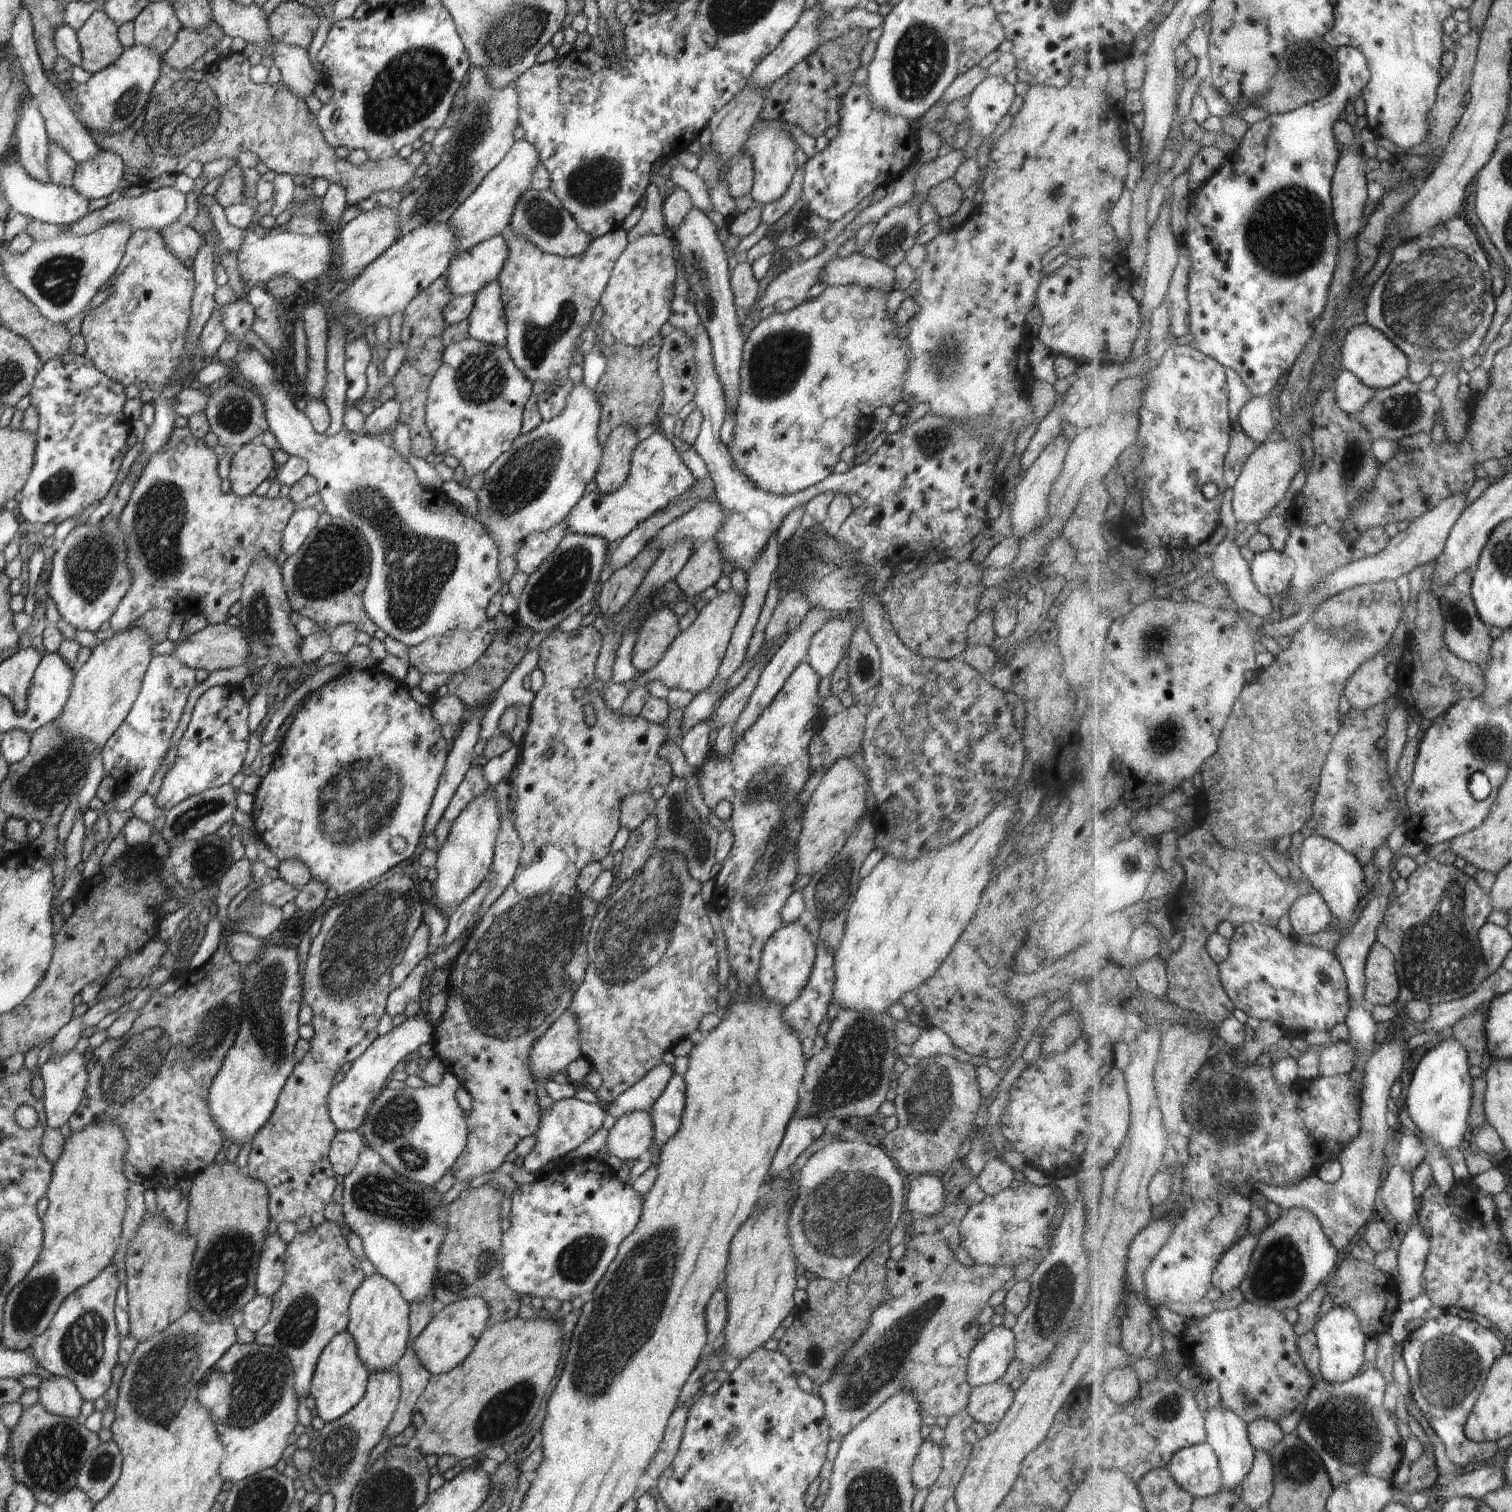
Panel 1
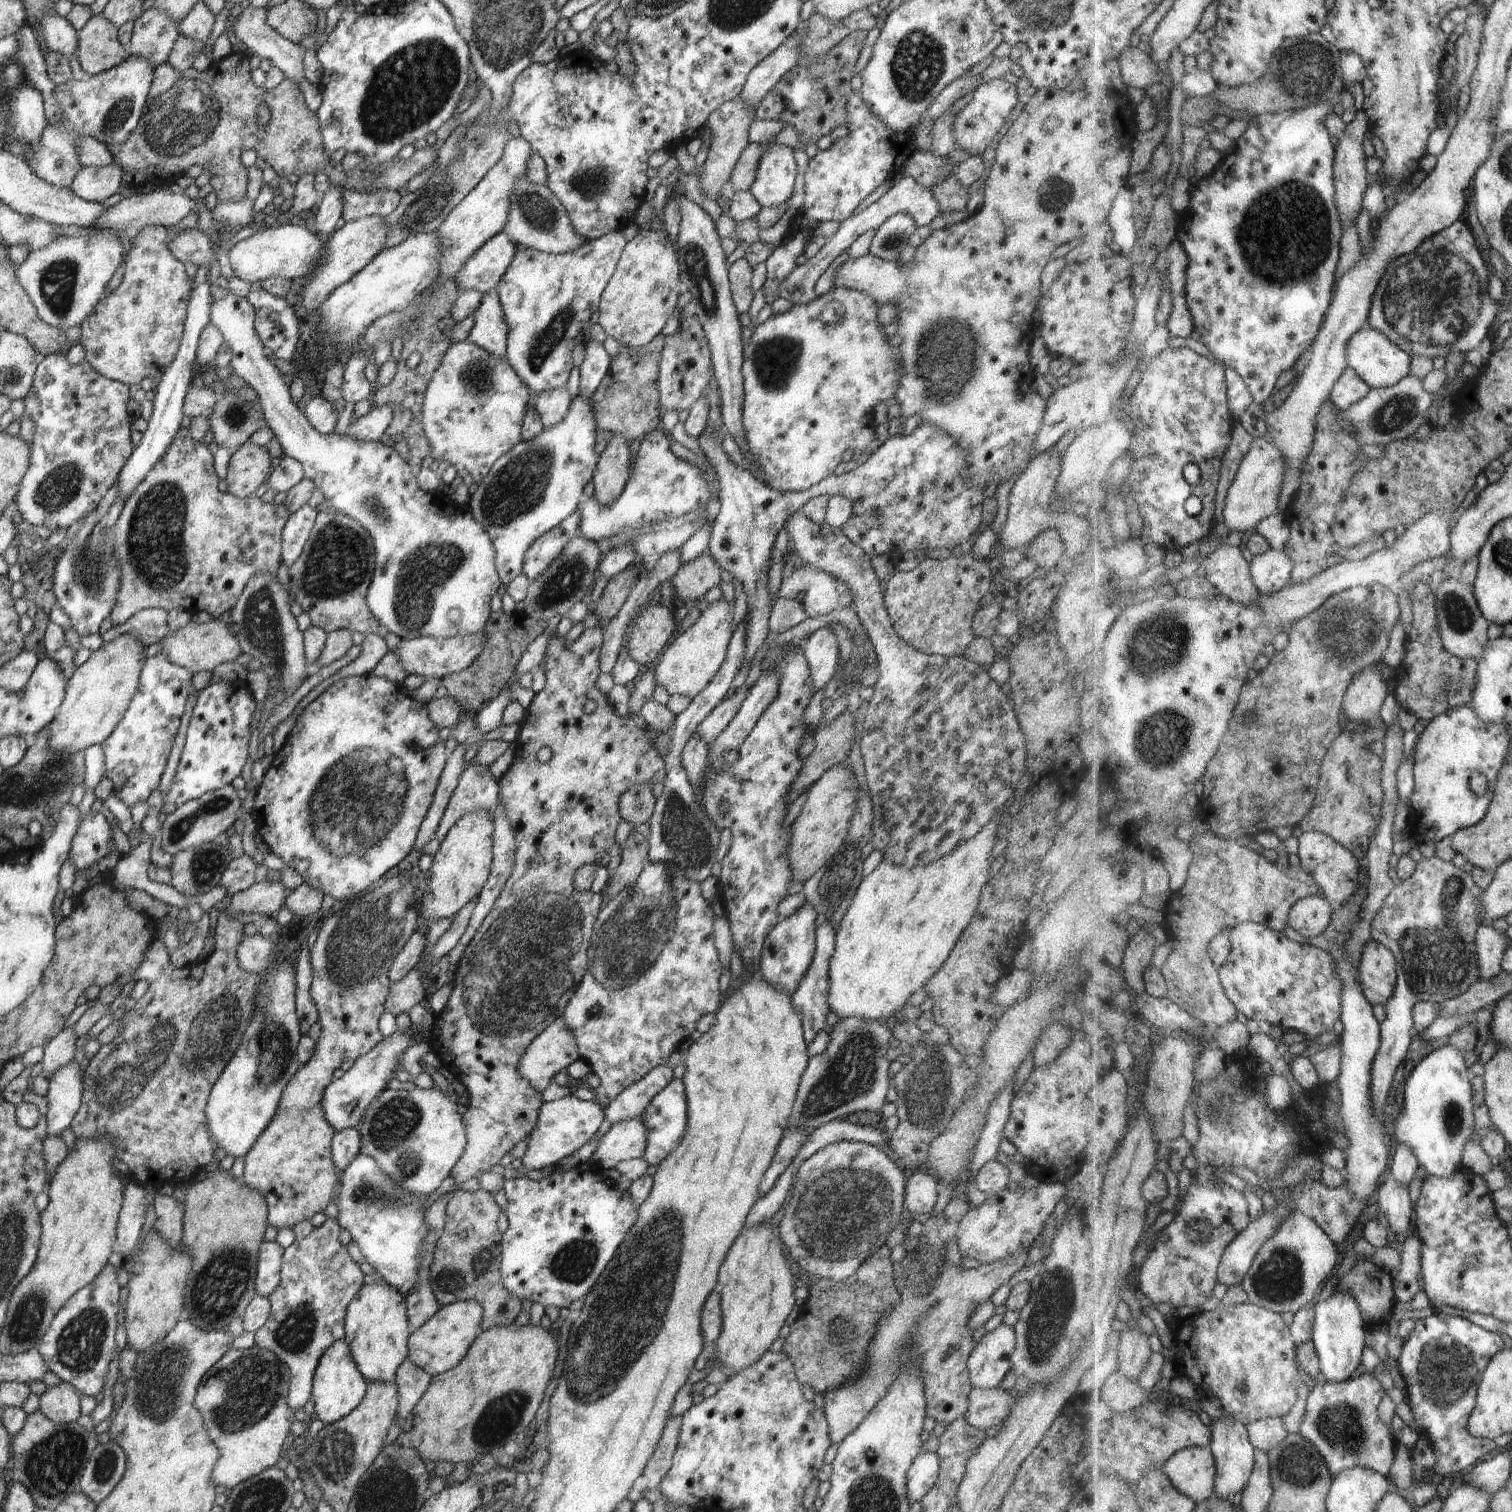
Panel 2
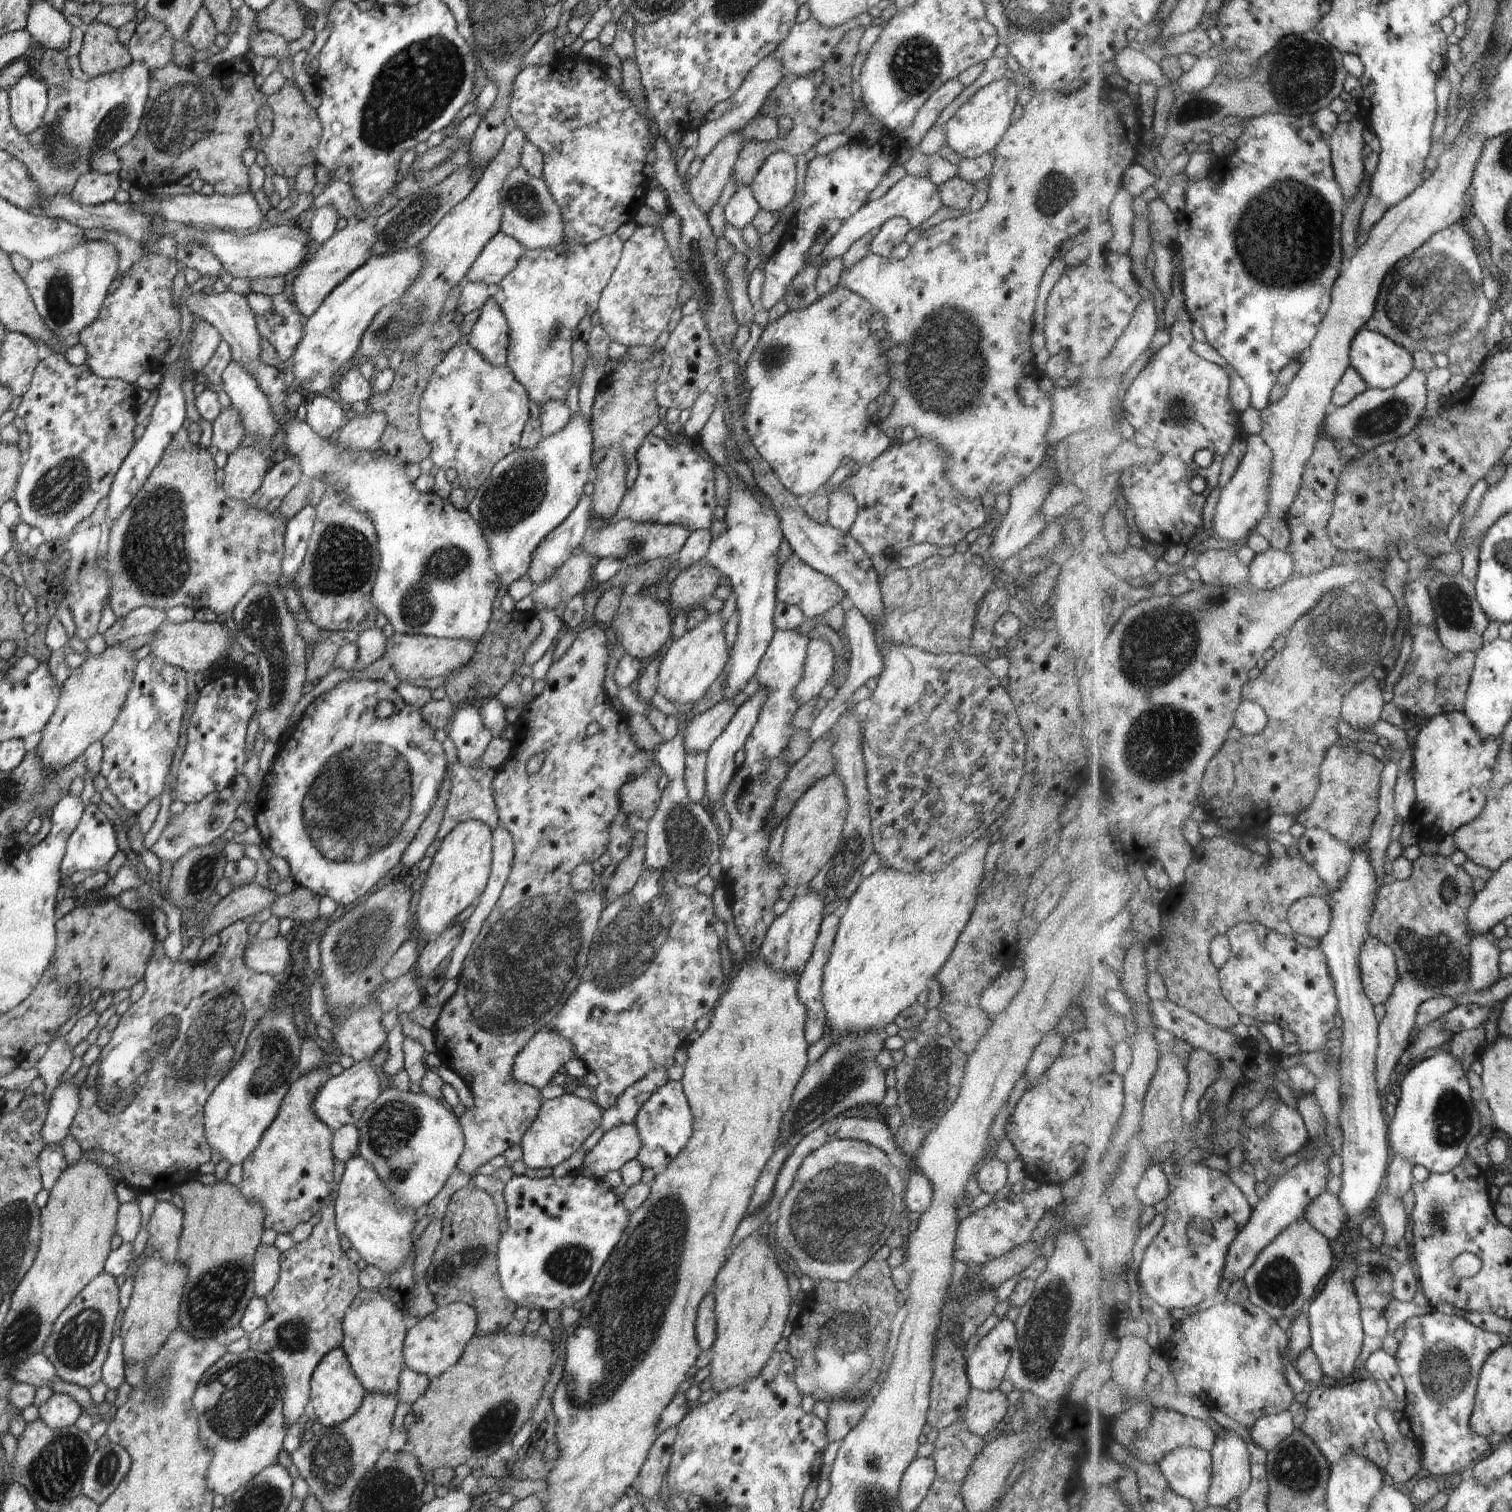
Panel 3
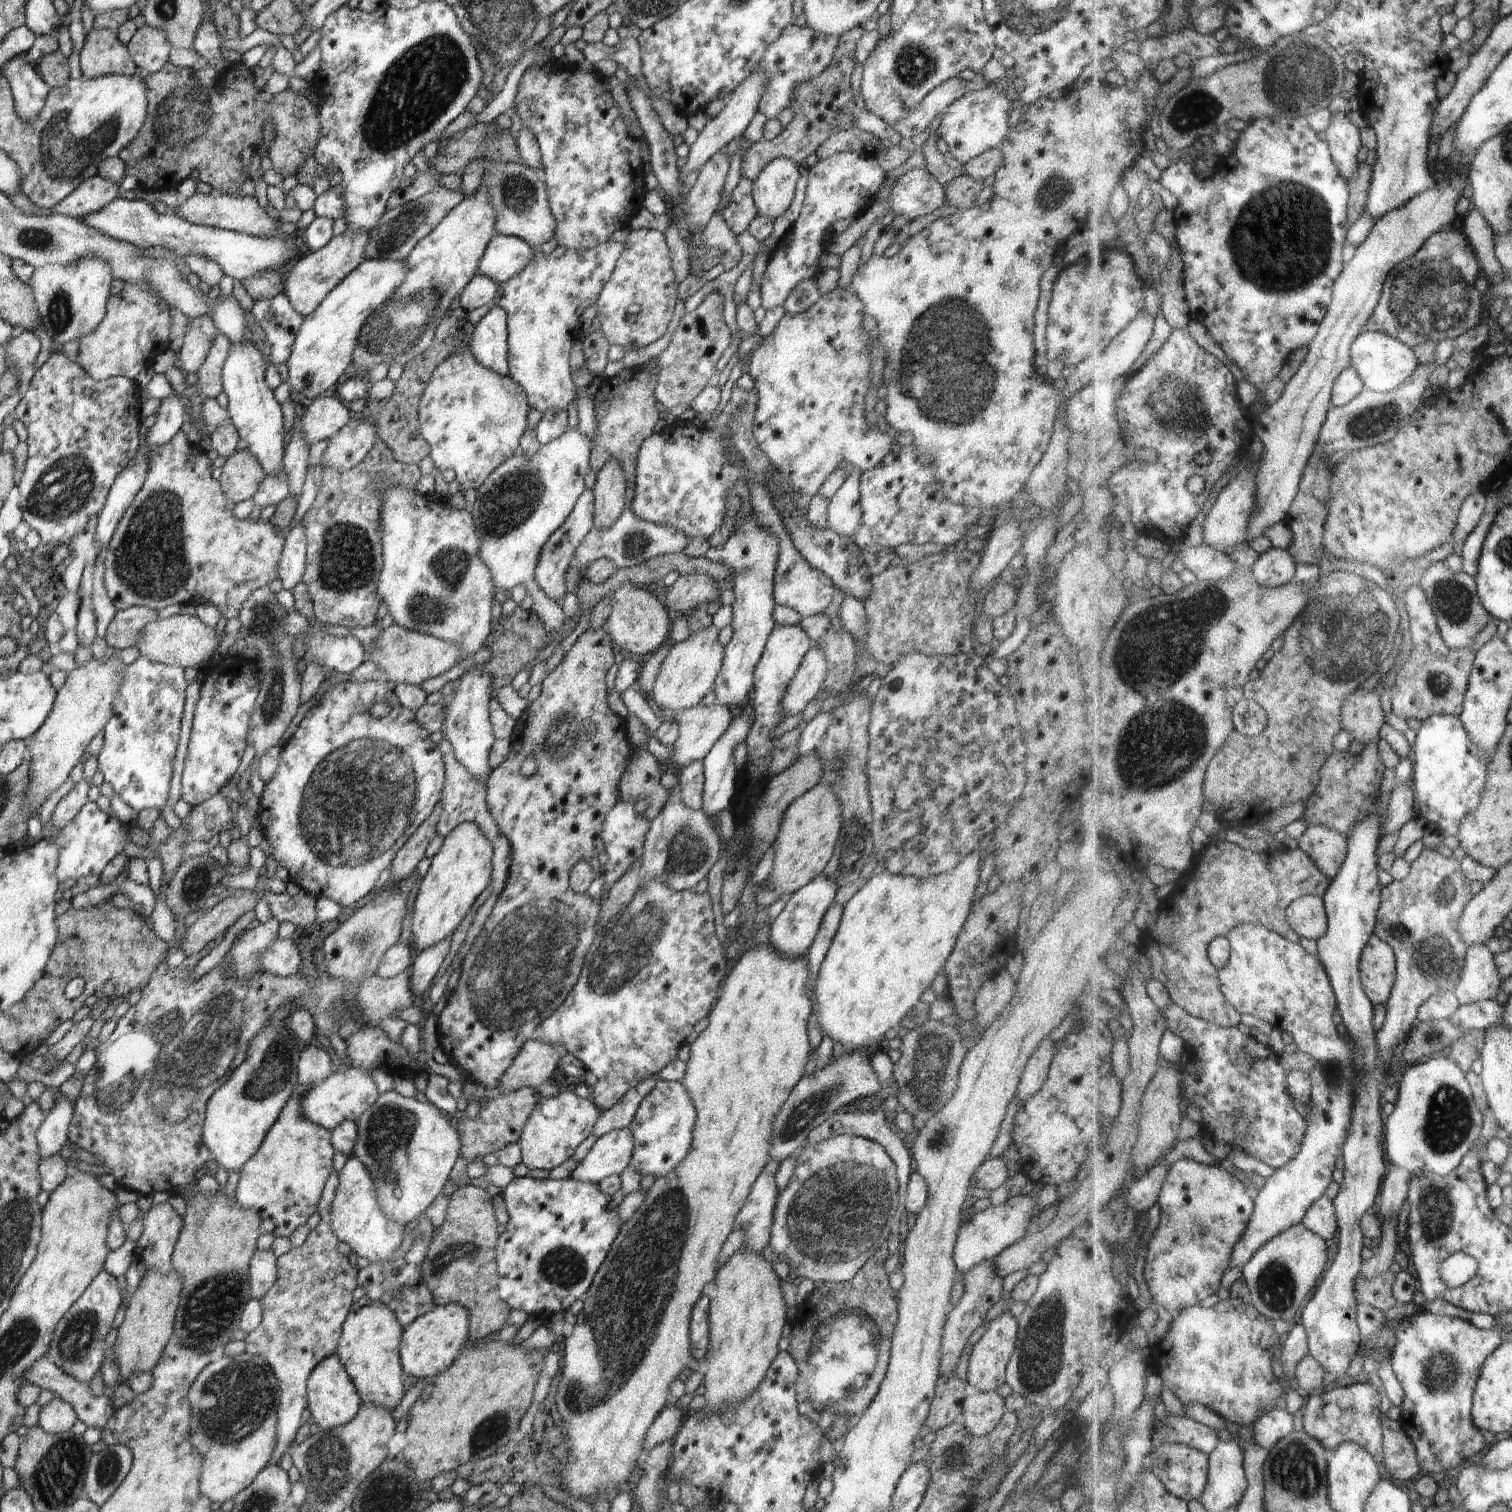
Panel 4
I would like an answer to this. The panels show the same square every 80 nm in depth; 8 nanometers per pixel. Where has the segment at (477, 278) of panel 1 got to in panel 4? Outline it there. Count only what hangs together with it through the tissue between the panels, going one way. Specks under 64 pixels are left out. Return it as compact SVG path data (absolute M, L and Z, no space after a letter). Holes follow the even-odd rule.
M494 235L485 248L475 274L502 284L515 277L531 261L534 250L521 238Z

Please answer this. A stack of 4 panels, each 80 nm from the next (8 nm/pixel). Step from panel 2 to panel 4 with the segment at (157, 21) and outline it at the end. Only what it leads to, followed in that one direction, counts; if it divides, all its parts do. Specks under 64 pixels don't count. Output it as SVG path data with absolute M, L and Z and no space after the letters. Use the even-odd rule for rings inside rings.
M146 24L136 29L126 47L142 75L162 70L173 48L165 32Z

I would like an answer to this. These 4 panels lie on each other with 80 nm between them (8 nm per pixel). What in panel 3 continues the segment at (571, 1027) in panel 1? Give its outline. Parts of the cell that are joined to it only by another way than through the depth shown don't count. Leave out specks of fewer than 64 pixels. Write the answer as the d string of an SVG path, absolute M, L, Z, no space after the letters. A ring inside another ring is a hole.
M544 1027L516 1055L512 1076L540 1090L573 1058L577 1058L573 1044L552 1027Z

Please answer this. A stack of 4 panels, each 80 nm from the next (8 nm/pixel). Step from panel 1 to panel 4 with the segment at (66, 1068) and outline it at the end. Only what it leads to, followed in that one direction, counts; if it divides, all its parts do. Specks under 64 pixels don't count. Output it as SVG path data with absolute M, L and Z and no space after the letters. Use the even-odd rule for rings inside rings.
M62 1094L35 1132L41 1159L59 1153L68 1142L68 1129L73 1117L75 1103Z

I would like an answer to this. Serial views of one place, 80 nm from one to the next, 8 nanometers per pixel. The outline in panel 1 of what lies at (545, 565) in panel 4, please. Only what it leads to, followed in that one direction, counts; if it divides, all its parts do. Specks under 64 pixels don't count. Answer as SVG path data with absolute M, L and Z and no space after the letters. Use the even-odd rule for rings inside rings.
M564 520L559 525L542 532L527 534L515 556L517 568L522 569L527 575L532 574L539 564L554 552L566 533L568 533L567 524Z

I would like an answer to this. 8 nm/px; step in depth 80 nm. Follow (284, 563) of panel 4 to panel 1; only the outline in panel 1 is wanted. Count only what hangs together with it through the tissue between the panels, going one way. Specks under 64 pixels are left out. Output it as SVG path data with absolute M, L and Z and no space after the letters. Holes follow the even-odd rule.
M320 507L296 508L286 528L282 531L282 546L288 557L291 557L303 544L310 533L317 528L321 515Z

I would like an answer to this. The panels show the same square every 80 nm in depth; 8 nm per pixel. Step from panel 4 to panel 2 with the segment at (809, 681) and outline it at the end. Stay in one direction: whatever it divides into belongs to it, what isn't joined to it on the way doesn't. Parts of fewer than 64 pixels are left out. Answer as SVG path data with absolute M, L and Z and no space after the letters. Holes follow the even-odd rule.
M830 627L813 632L802 648L810 669L813 692L825 688L827 682L836 675L838 660L838 640Z

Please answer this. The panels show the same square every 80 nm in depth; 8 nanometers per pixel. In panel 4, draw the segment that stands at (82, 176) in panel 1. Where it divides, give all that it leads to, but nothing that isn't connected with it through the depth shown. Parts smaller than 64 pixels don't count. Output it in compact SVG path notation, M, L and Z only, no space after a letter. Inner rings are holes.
M96 174L81 182L60 204L56 204L56 215L79 216L103 209L119 196L115 182Z

